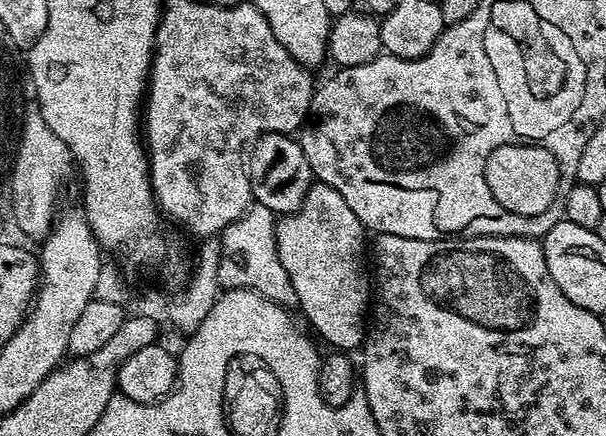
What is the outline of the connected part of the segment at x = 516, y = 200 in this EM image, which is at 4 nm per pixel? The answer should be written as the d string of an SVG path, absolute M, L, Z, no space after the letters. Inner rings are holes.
M526 143L501 145L488 156L484 168L489 191L502 208L517 215L534 216L547 213L562 184L559 163L547 149Z

